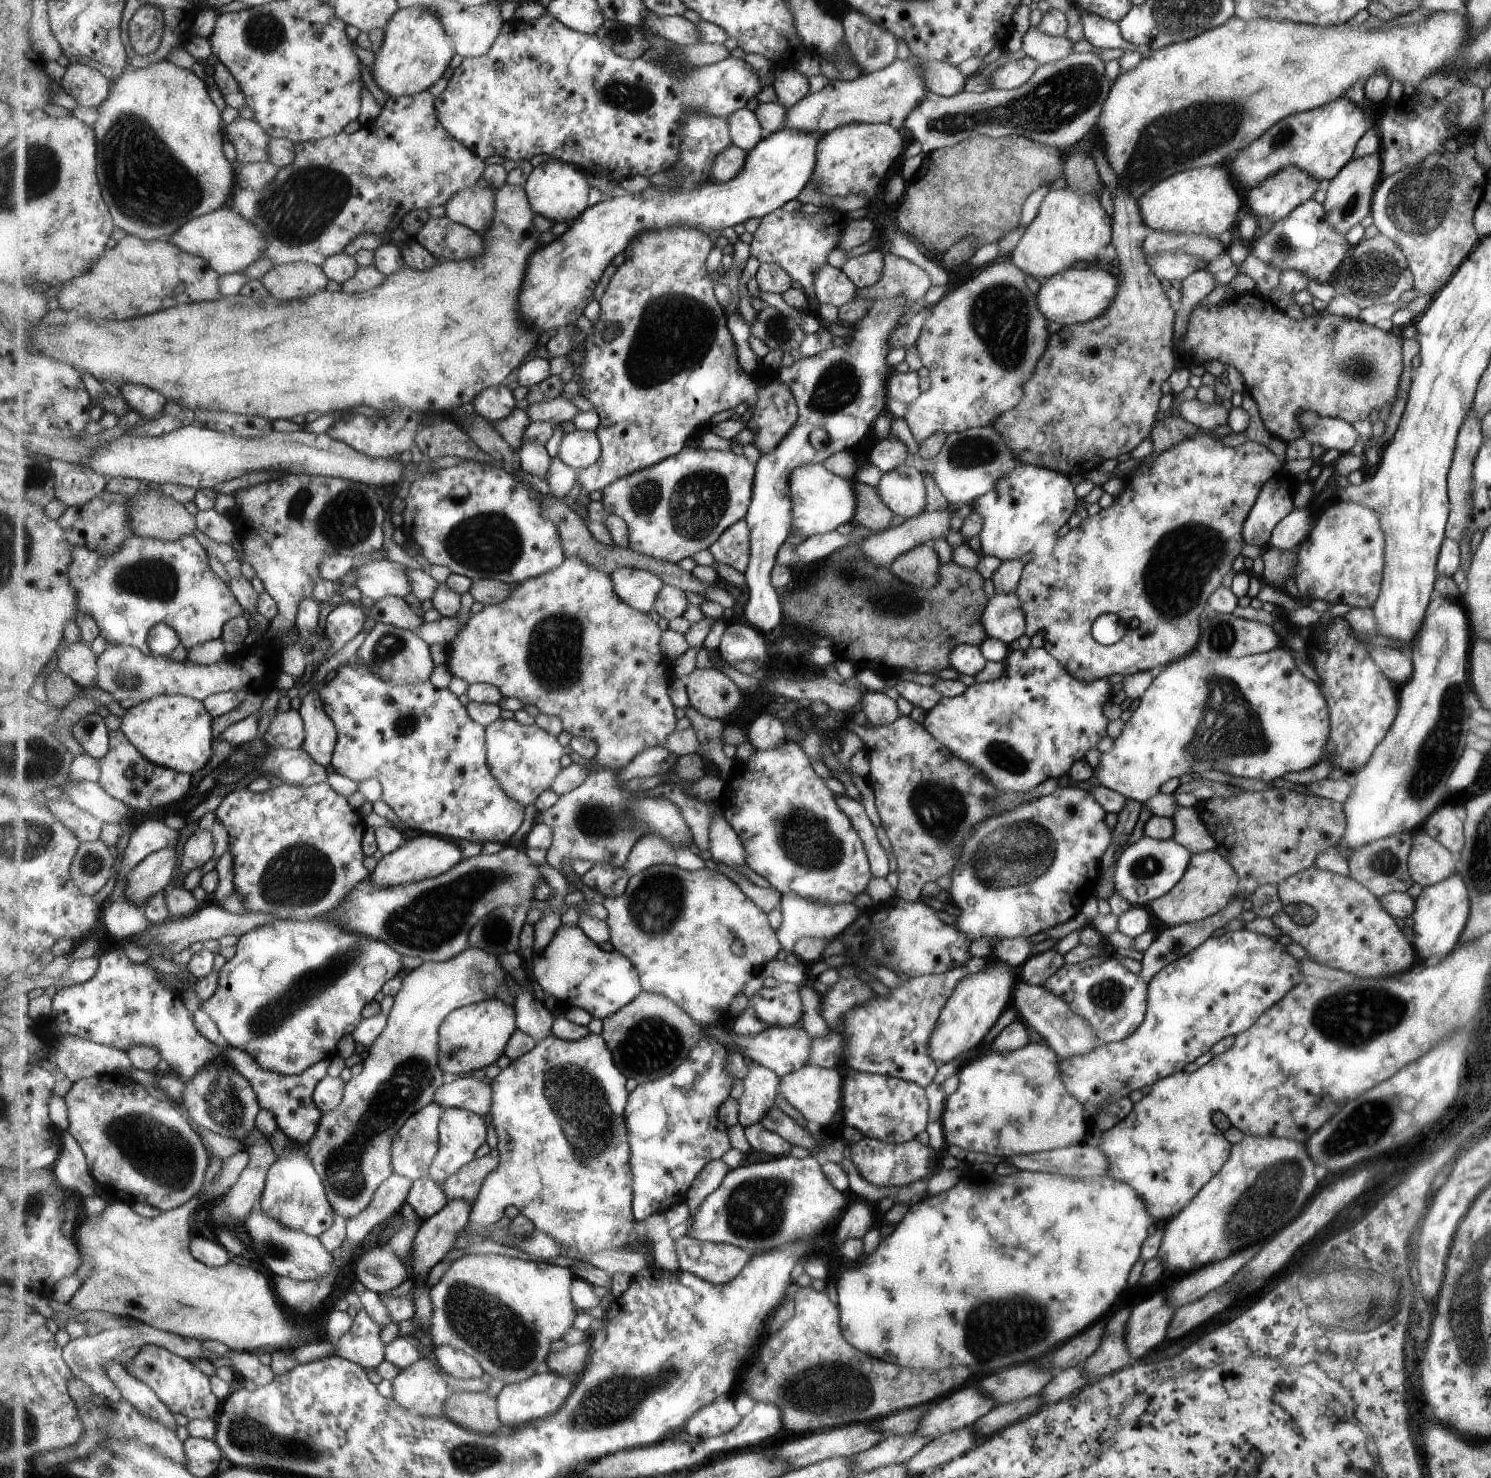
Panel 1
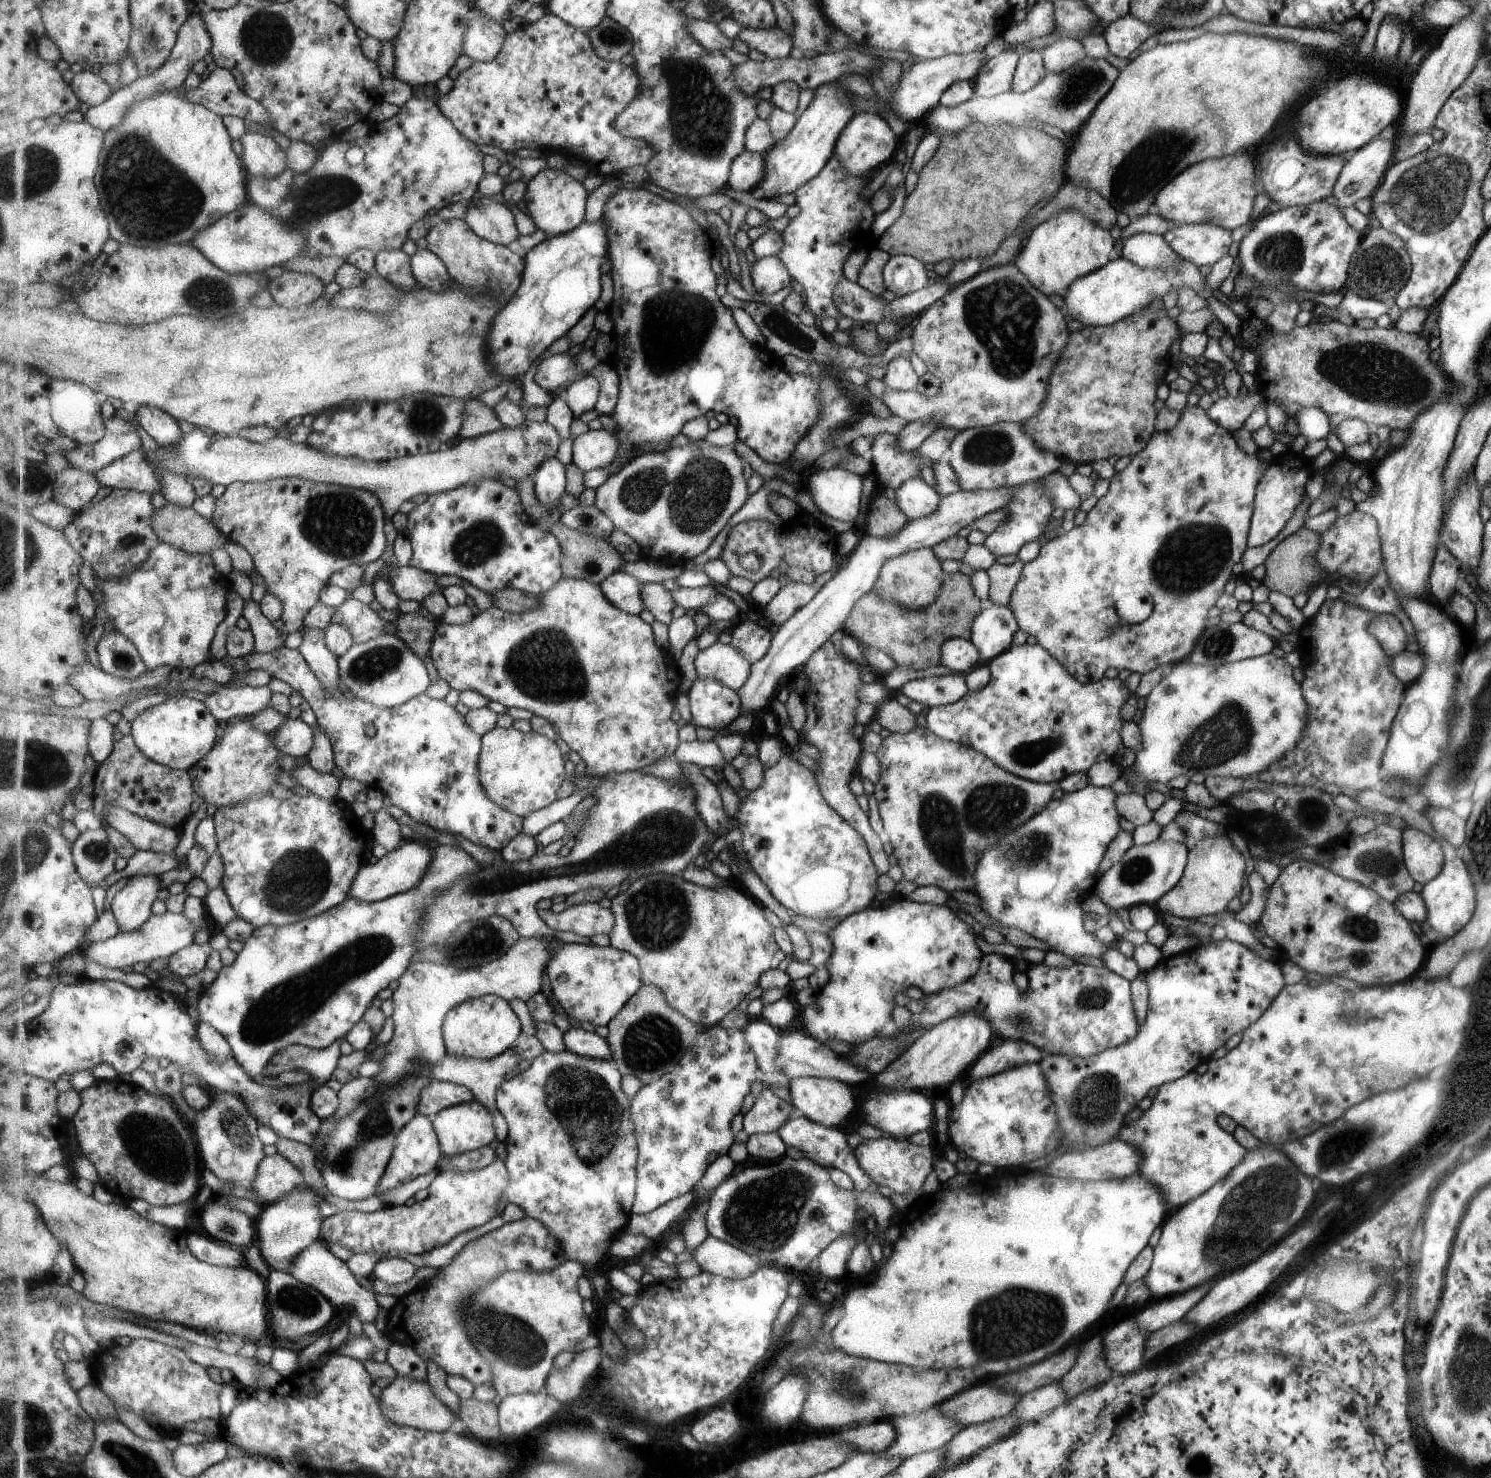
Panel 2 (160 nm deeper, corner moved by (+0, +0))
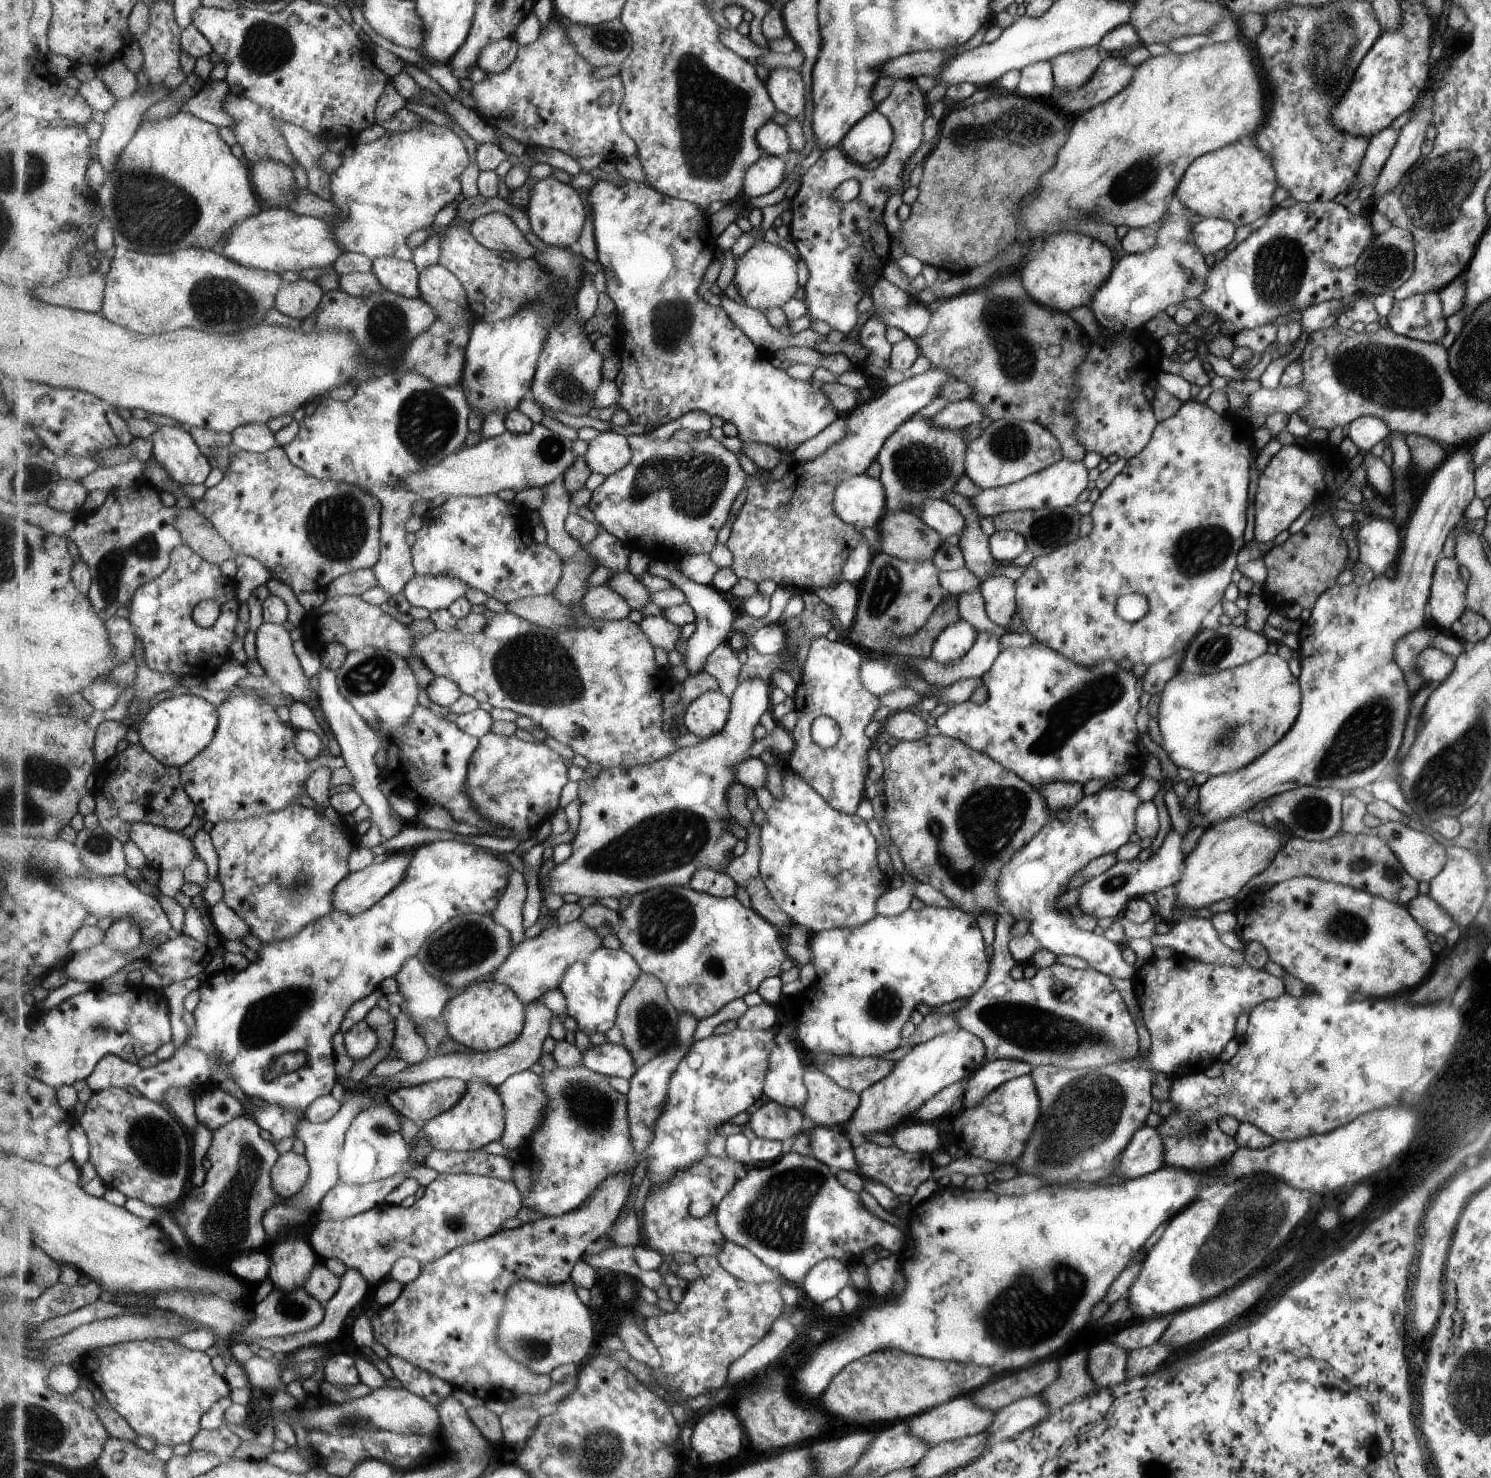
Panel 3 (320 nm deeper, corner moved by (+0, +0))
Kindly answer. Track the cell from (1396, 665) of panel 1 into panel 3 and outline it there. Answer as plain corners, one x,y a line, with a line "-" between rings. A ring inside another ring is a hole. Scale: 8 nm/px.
1435,647
1423,649
1414,658
1416,673
1425,683
1442,683
1454,670
1454,661
1442,650

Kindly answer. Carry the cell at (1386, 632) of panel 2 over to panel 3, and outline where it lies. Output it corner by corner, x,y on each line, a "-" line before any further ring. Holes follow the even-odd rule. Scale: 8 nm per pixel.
1421,626
1403,635
1398,640
1397,646
1394,648
1394,660
1405,676
1407,688
1410,688
1412,693
1417,691
1427,683
1416,673
1414,658
1423,649
1431,647
1432,638
1435,636
1436,628
1425,628

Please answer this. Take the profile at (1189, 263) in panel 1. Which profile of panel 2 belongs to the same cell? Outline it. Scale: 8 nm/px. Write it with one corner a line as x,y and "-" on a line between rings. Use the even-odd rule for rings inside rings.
1134,233
1119,243
1122,245
1119,256
1139,268
1168,269
1178,263
1179,256
1174,253
1174,249
1167,244
1162,235

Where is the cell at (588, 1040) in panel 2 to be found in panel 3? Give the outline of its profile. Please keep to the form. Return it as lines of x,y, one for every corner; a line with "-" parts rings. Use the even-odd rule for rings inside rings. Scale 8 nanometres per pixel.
613,1043
589,1044
588,1050
582,1052
584,1056
582,1064
588,1069
610,1077
623,1077
631,1080
640,1068
635,1064
631,1051
627,1049
627,1047
623,1048
622,1045

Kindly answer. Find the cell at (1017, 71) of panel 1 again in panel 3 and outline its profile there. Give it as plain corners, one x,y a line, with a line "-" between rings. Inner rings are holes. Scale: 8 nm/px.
1037,61
1020,70
1015,90
1017,95
1045,99
1050,96
1053,90
1054,80
1049,61

